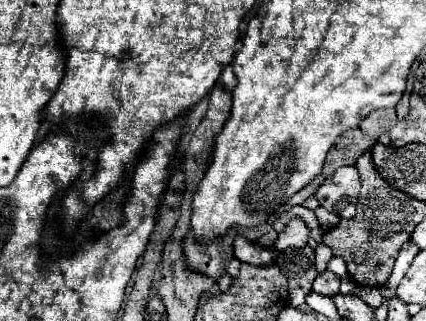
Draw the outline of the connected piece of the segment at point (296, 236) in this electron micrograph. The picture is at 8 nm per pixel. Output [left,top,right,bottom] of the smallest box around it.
[274,219,310,251]

